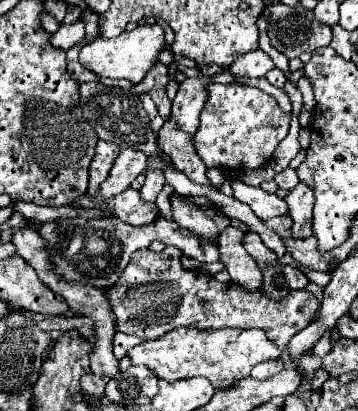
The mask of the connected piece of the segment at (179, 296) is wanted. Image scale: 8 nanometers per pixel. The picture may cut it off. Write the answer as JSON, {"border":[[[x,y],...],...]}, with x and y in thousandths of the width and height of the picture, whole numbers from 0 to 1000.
{"border":[[[413,603],[380,608],[369,618],[369,633],[358,637],[352,657],[341,662],[341,676],[318,696],[291,701],[291,710],[302,715],[302,730],[313,740],[318,769],[324,769],[330,808],[380,813],[391,827],[436,827],[453,813],[464,813],[497,793],[542,793],[559,803],[642,798],[642,793],[648,798],[726,798],[726,803],[743,803],[749,827],[771,832],[771,842],[782,842],[782,852],[799,856],[816,813],[832,813],[838,803],[849,803],[849,793],[860,793],[860,783],[872,783],[872,774],[888,754],[888,730],[860,706],[816,706],[793,730],[754,730],[754,725],[732,720],[726,710],[704,710],[704,715],[682,710],[670,696],[659,696],[648,686],[620,691],[575,662],[514,657],[503,647],[503,623],[508,623],[503,608],[486,608],[486,603],[458,603],[447,618],[436,618]]]}

